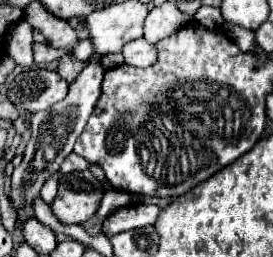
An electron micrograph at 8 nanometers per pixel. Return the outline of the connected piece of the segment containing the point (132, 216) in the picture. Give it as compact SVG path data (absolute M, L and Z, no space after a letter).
M132 203L128 207L118 209L116 213L112 213L104 225L102 225L102 233L112 237L116 233L122 231L130 231L130 229L138 229L138 227L146 227L146 225L154 225L158 215L160 215L160 207L158 205L148 205L148 203Z

